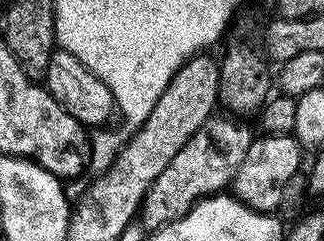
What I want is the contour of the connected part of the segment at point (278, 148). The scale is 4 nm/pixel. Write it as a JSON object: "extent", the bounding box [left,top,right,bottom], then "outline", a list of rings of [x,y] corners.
{"extent":[233,133,302,215],"outline":[[[289,133],[255,136],[248,147],[248,155],[244,155],[244,163],[240,163],[240,171],[236,171],[234,176],[233,196],[252,211],[267,215],[277,214],[277,209],[286,197],[290,180],[297,175],[298,168],[302,165],[302,156],[302,144]]]}

